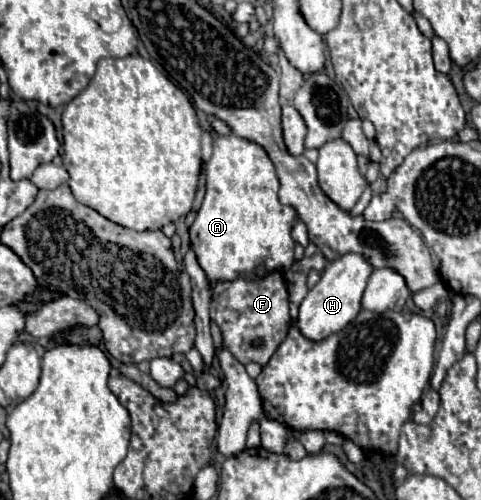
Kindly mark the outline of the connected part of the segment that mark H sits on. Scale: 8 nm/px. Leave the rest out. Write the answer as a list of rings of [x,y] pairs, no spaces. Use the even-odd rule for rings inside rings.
[[[344,254],[328,262],[326,268],[322,270],[320,282],[308,292],[308,296],[300,304],[298,328],[302,330],[302,334],[310,340],[322,340],[328,334],[338,332],[348,322],[352,322],[362,310],[362,296],[372,272],[374,272],[374,266],[362,254]]]

